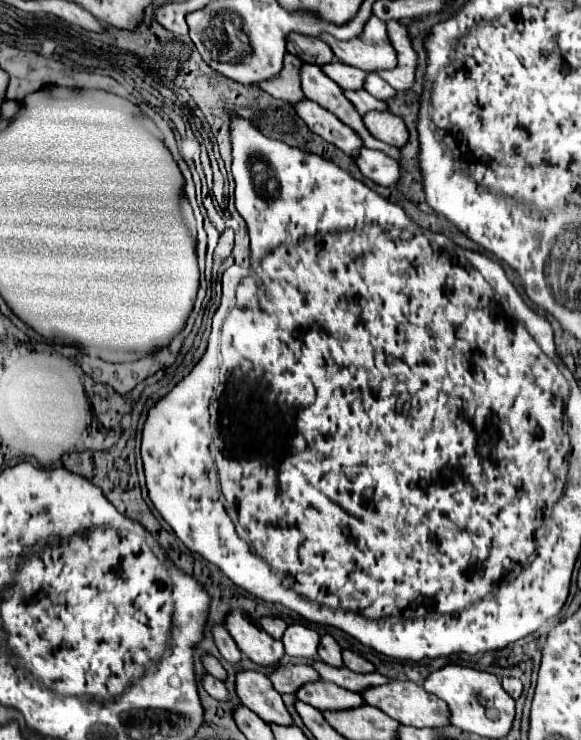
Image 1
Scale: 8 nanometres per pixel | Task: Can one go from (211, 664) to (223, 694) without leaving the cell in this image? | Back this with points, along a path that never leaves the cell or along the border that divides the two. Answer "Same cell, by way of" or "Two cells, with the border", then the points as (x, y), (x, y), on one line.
Two cells, with the border (207, 674), (211, 674), (214, 678), (217, 678), (219, 679), (219, 681), (224, 682)

